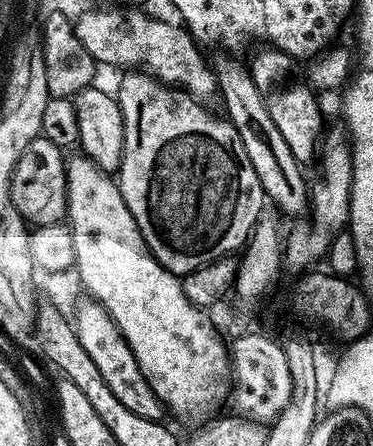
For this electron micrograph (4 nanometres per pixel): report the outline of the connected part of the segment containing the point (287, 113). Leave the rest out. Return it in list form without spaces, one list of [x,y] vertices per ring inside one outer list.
[[[263,45],[259,52],[249,62],[250,75],[256,83],[257,91],[265,103],[270,120],[277,125],[282,140],[289,145],[289,150],[300,165],[314,160],[321,136],[325,131],[323,115],[319,112],[319,103],[315,100],[316,92],[295,72],[296,60],[284,51],[279,51],[270,45]]]

